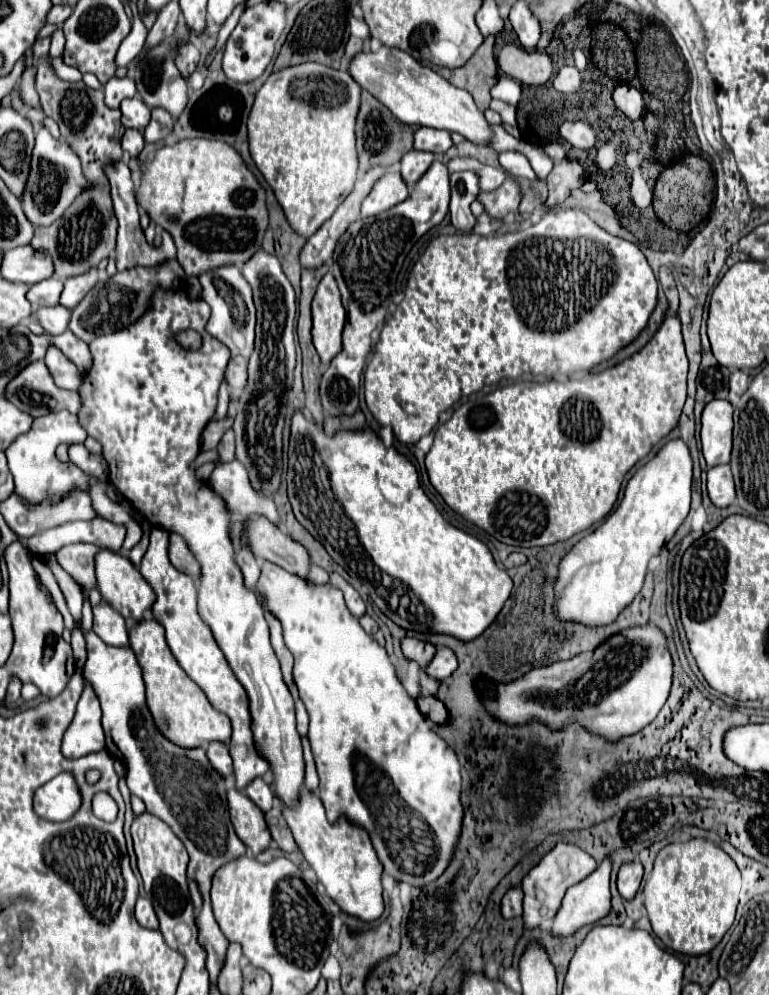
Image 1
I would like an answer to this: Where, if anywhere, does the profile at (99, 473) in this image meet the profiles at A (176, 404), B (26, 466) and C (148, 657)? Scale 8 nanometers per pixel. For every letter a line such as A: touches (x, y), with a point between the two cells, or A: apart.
A: touches (108, 465)
B: touches (81, 469)
C: apart

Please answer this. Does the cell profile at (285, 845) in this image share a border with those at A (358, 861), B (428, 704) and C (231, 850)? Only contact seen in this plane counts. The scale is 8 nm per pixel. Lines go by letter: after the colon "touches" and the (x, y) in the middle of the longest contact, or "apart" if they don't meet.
A: touches (288, 826)
B: apart
C: apart

